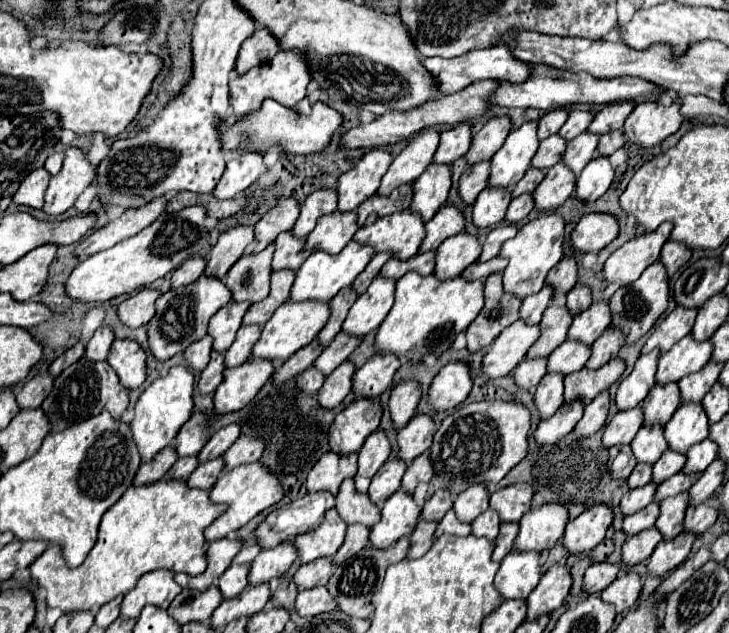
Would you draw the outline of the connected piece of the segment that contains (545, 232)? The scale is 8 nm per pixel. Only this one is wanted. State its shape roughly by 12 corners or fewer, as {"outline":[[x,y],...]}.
{"outline":[[546,213],[502,245],[504,291],[528,297],[564,257],[564,219]]}

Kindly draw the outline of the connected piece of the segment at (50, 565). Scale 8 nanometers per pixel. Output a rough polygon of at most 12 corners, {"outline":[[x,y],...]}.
{"outline":[[184,479],[130,487],[84,565],[32,565],[48,607],[102,607],[156,569],[200,575],[228,505]]}

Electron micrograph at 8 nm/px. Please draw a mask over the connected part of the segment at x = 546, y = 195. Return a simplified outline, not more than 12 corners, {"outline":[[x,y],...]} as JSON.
{"outline":[[564,163],[548,169],[534,191],[536,207],[560,207],[576,187]]}

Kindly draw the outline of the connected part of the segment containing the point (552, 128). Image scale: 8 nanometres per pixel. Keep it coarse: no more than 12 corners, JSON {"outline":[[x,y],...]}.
{"outline":[[554,109],[538,121],[538,139],[558,133],[568,119],[566,109]]}

